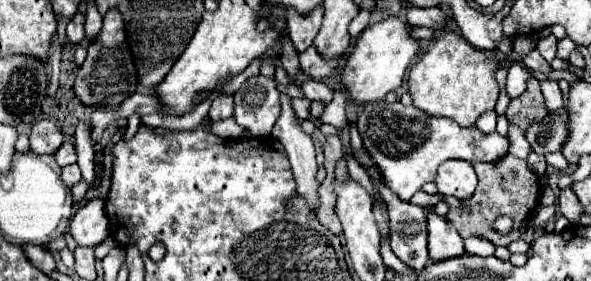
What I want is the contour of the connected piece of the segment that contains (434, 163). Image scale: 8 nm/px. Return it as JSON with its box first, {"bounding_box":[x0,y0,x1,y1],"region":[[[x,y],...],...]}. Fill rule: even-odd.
{"bounding_box":[357,101,509,201],"region":[[[375,101],[367,103],[359,113],[357,129],[363,139],[363,145],[373,155],[381,175],[385,175],[385,185],[389,185],[403,201],[409,201],[413,193],[421,189],[421,185],[435,179],[437,167],[447,159],[461,159],[469,163],[493,163],[507,155],[509,141],[507,137],[493,133],[483,133],[477,127],[457,127],[453,119],[441,119],[425,115],[425,111],[409,105],[401,105],[399,101]]]}

